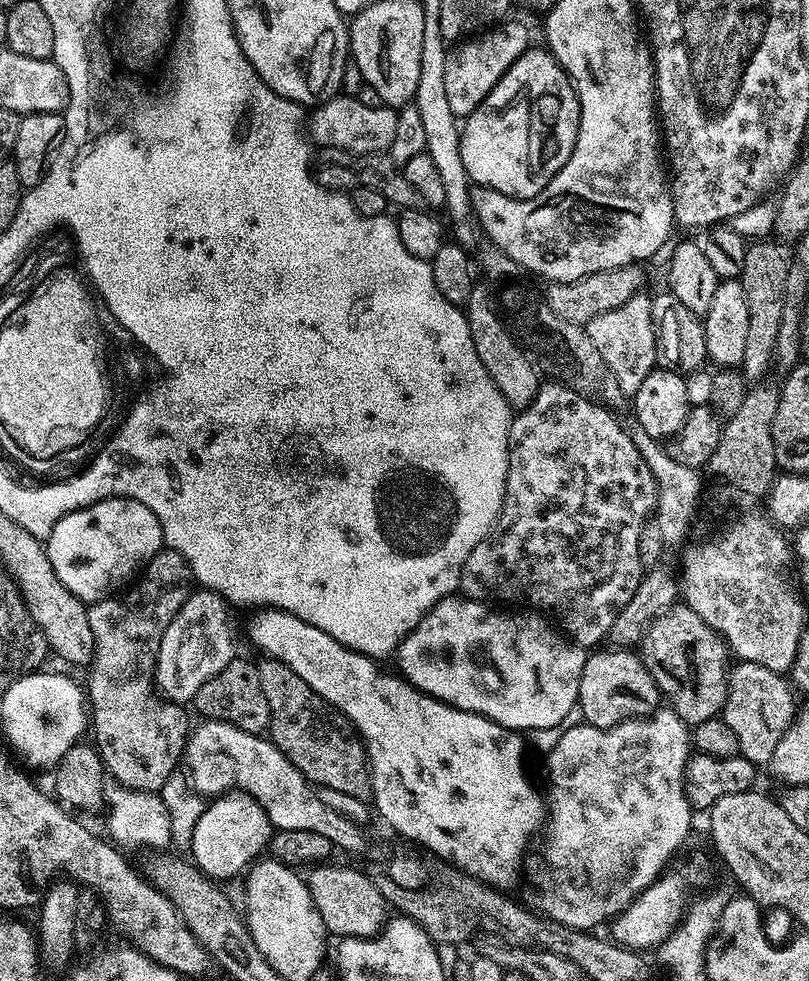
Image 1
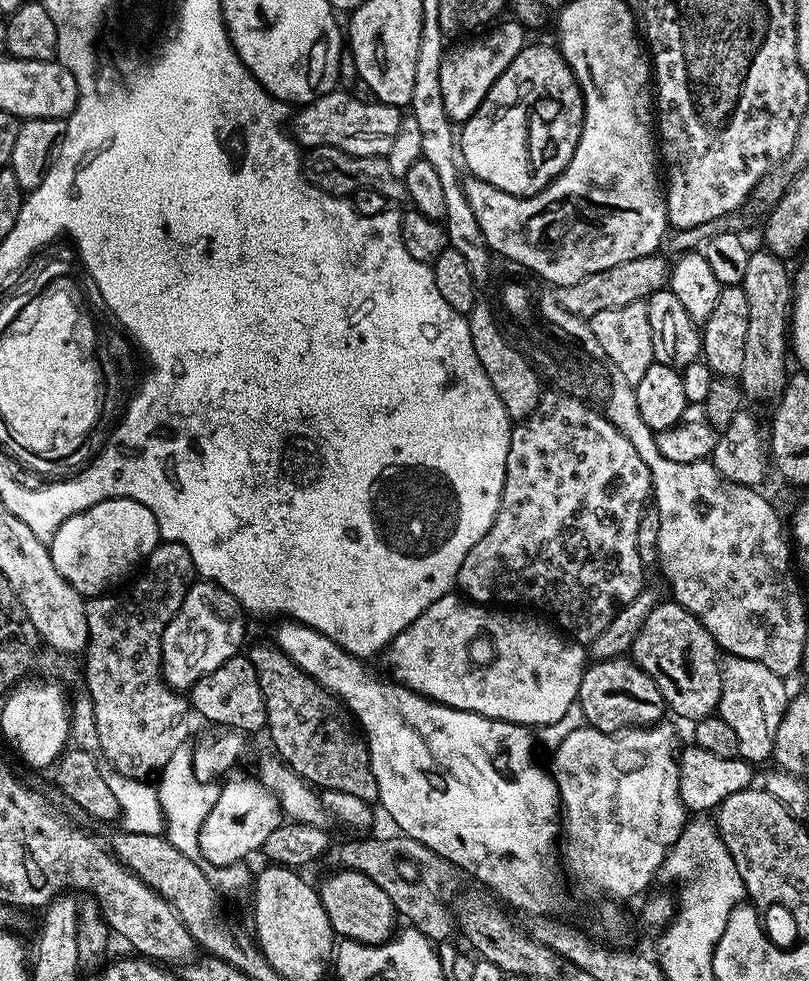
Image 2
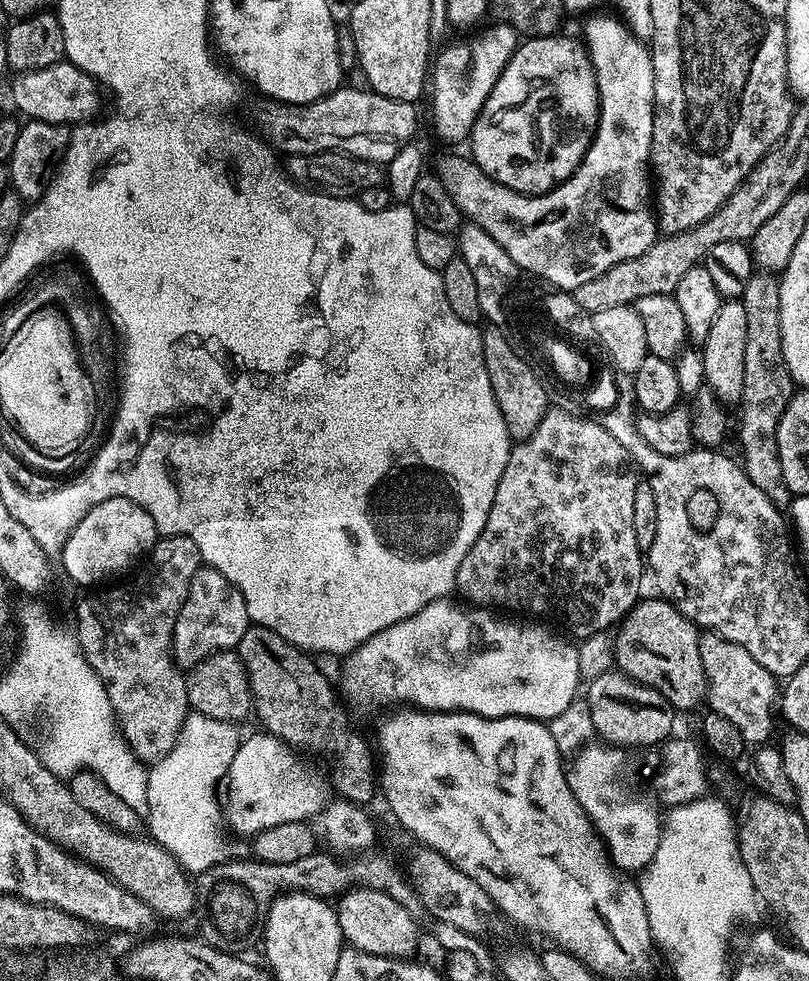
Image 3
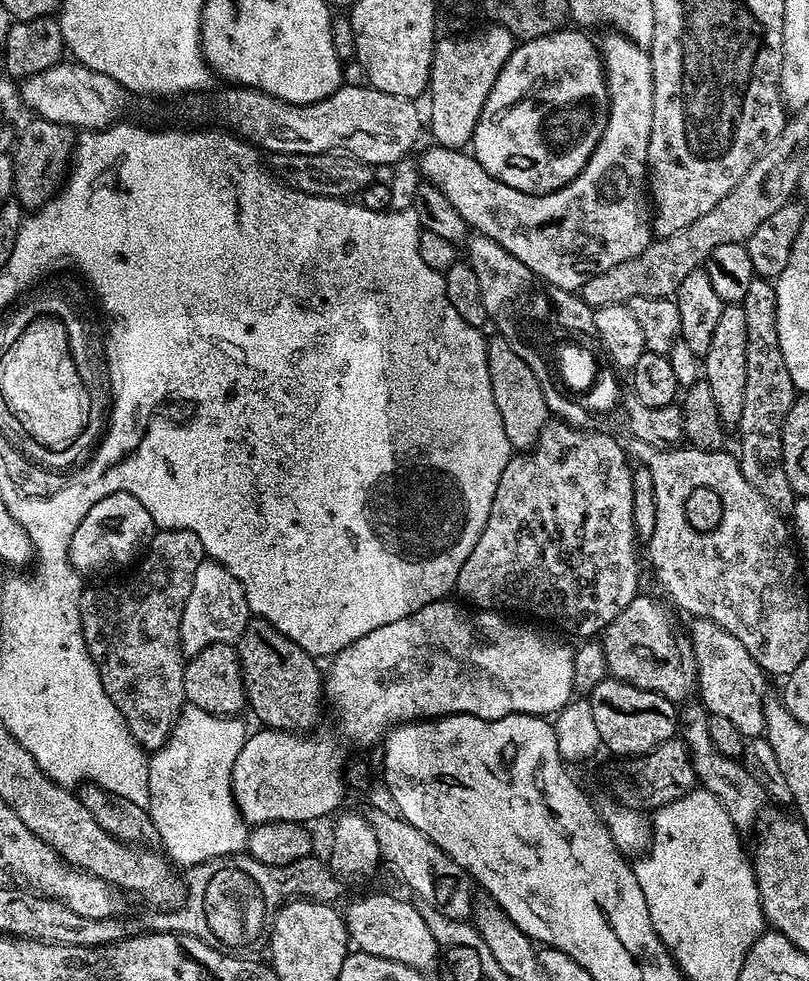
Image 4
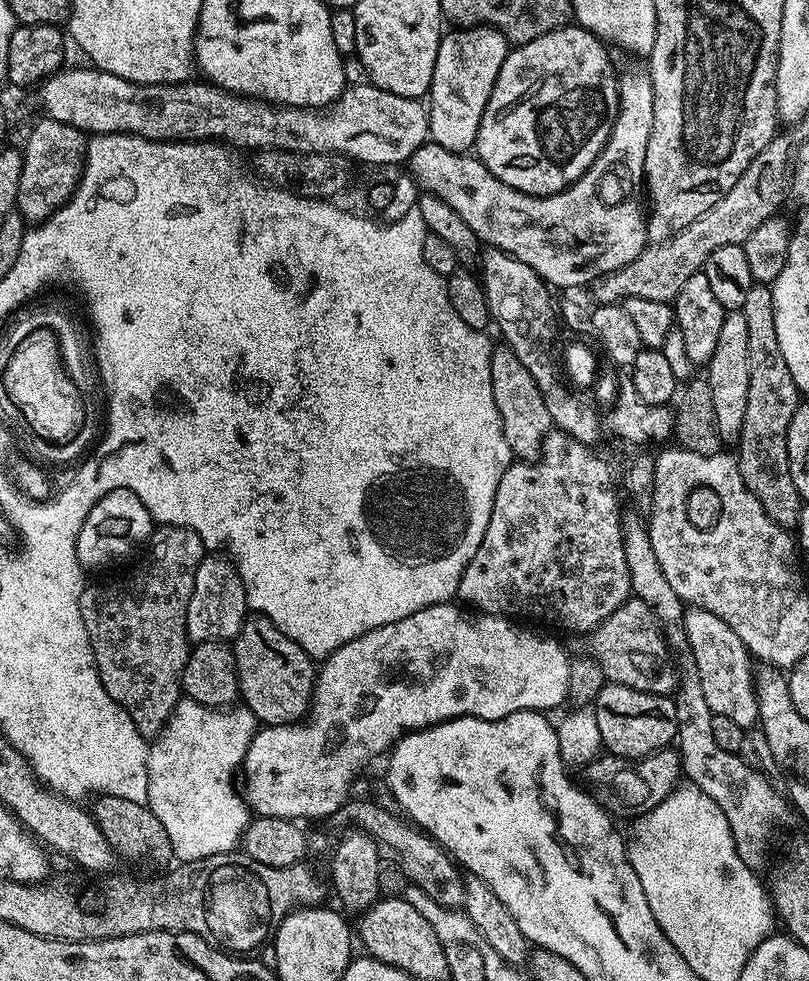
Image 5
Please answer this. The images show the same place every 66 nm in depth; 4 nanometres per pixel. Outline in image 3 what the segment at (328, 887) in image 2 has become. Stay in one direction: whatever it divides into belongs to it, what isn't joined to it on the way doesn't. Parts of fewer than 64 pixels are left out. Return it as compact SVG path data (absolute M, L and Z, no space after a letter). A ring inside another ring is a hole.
M357 886L339 897L335 909L342 934L351 947L375 956L408 958L413 955L411 952L416 948L417 917L386 893Z

